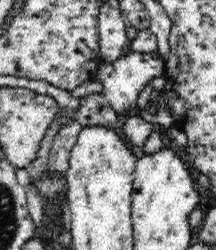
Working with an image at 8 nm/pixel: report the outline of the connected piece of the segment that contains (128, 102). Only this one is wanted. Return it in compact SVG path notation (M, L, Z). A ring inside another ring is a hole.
M127 52L121 59L111 65L103 63L95 77L103 84L102 93L108 100L109 106L123 119L136 110L136 102L141 90L155 77L162 77L165 71L165 62L159 58L153 58L150 53Z

